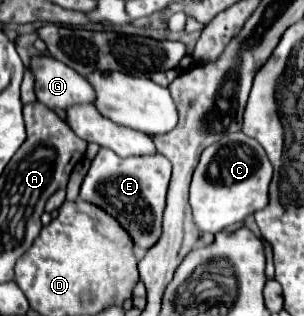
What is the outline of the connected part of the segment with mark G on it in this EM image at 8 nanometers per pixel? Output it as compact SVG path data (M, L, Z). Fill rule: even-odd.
M35 56L31 60L35 74L37 100L47 108L67 110L77 104L95 104L95 90L91 82L79 76L73 68L59 64L51 56Z

